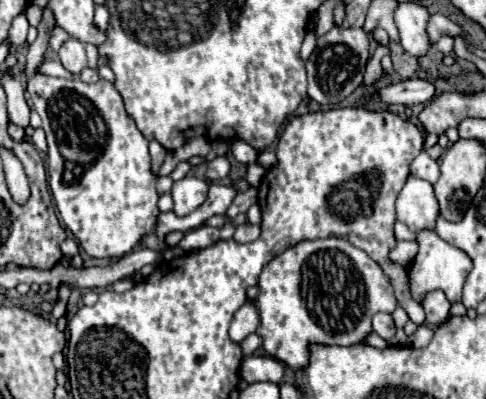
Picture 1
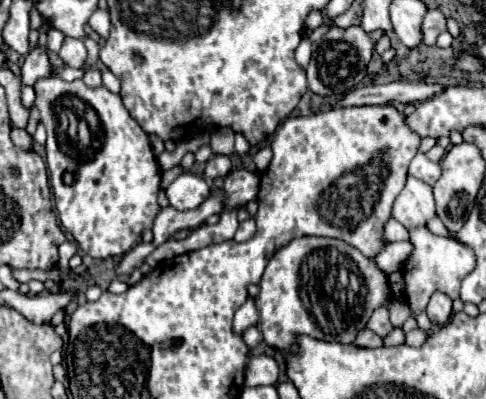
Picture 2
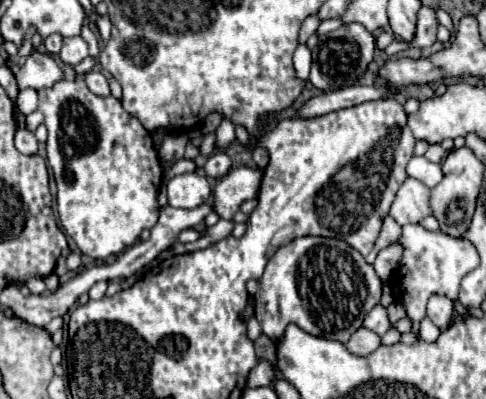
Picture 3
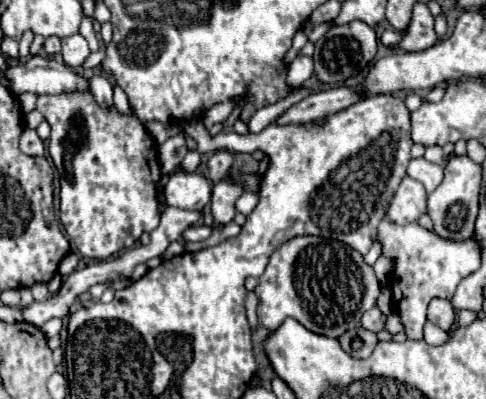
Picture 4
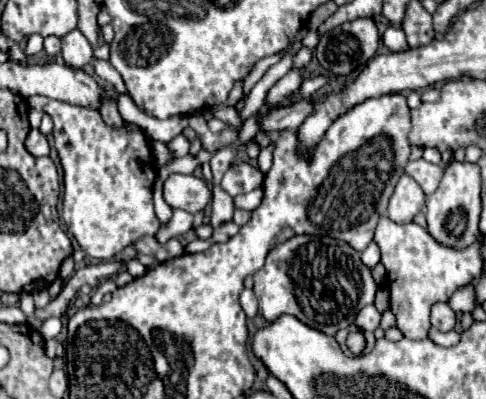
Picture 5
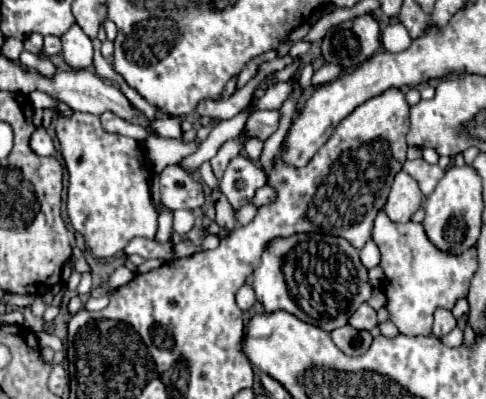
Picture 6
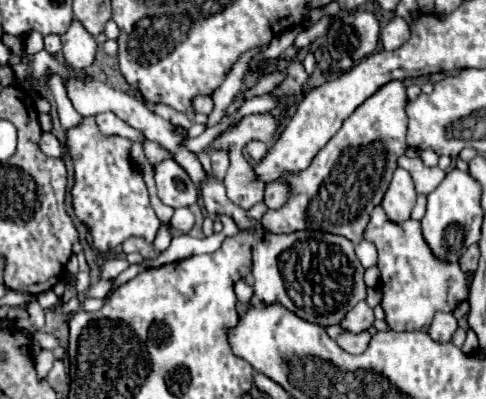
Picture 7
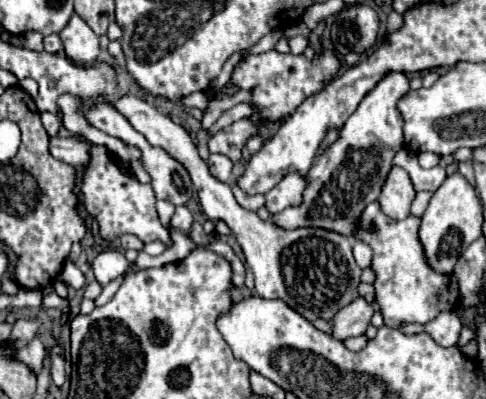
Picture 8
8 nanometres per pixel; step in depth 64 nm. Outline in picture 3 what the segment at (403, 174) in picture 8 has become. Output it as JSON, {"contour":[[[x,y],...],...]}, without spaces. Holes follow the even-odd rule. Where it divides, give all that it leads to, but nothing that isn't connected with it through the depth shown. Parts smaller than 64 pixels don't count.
{"contour":[[[408,178],[398,190],[396,200],[390,208],[390,216],[400,224],[420,224],[432,214],[430,208],[430,188],[416,178]]]}

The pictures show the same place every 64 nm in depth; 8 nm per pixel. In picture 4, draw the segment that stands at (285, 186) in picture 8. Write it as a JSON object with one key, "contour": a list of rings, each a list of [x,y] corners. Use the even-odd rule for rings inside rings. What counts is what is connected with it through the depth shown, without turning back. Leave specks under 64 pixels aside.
{"contour":[[[242,194],[236,202],[236,210],[248,216],[256,208],[256,204],[258,204],[258,194]]]}

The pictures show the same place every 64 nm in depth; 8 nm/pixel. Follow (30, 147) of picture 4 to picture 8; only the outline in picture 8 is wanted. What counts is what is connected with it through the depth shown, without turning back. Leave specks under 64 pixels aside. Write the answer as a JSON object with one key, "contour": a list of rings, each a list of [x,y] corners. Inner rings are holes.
{"contour":[[[52,136],[50,138],[50,154],[66,164],[80,166],[80,164],[84,164],[84,160],[88,160],[88,144],[76,140],[72,136],[70,138]]]}

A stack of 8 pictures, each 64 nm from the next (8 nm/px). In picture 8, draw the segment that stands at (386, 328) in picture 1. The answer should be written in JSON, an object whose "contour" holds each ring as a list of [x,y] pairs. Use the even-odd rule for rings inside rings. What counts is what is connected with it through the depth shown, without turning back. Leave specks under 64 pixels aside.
{"contour":[[[362,296],[356,298],[352,304],[348,304],[348,308],[342,308],[336,314],[336,320],[332,320],[332,328],[334,328],[332,336],[336,340],[346,340],[350,336],[364,334],[372,314],[374,314],[372,306]]]}

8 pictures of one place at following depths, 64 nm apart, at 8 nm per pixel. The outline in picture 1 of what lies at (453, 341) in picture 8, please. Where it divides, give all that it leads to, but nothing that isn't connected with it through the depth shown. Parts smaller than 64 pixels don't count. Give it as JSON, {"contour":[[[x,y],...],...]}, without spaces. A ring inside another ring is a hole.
{"contour":[[[442,290],[426,292],[420,304],[426,312],[426,324],[430,324],[430,326],[438,326],[444,320],[448,320],[448,316],[450,316],[448,314],[450,312],[450,302],[448,302],[448,298],[444,296]]]}

